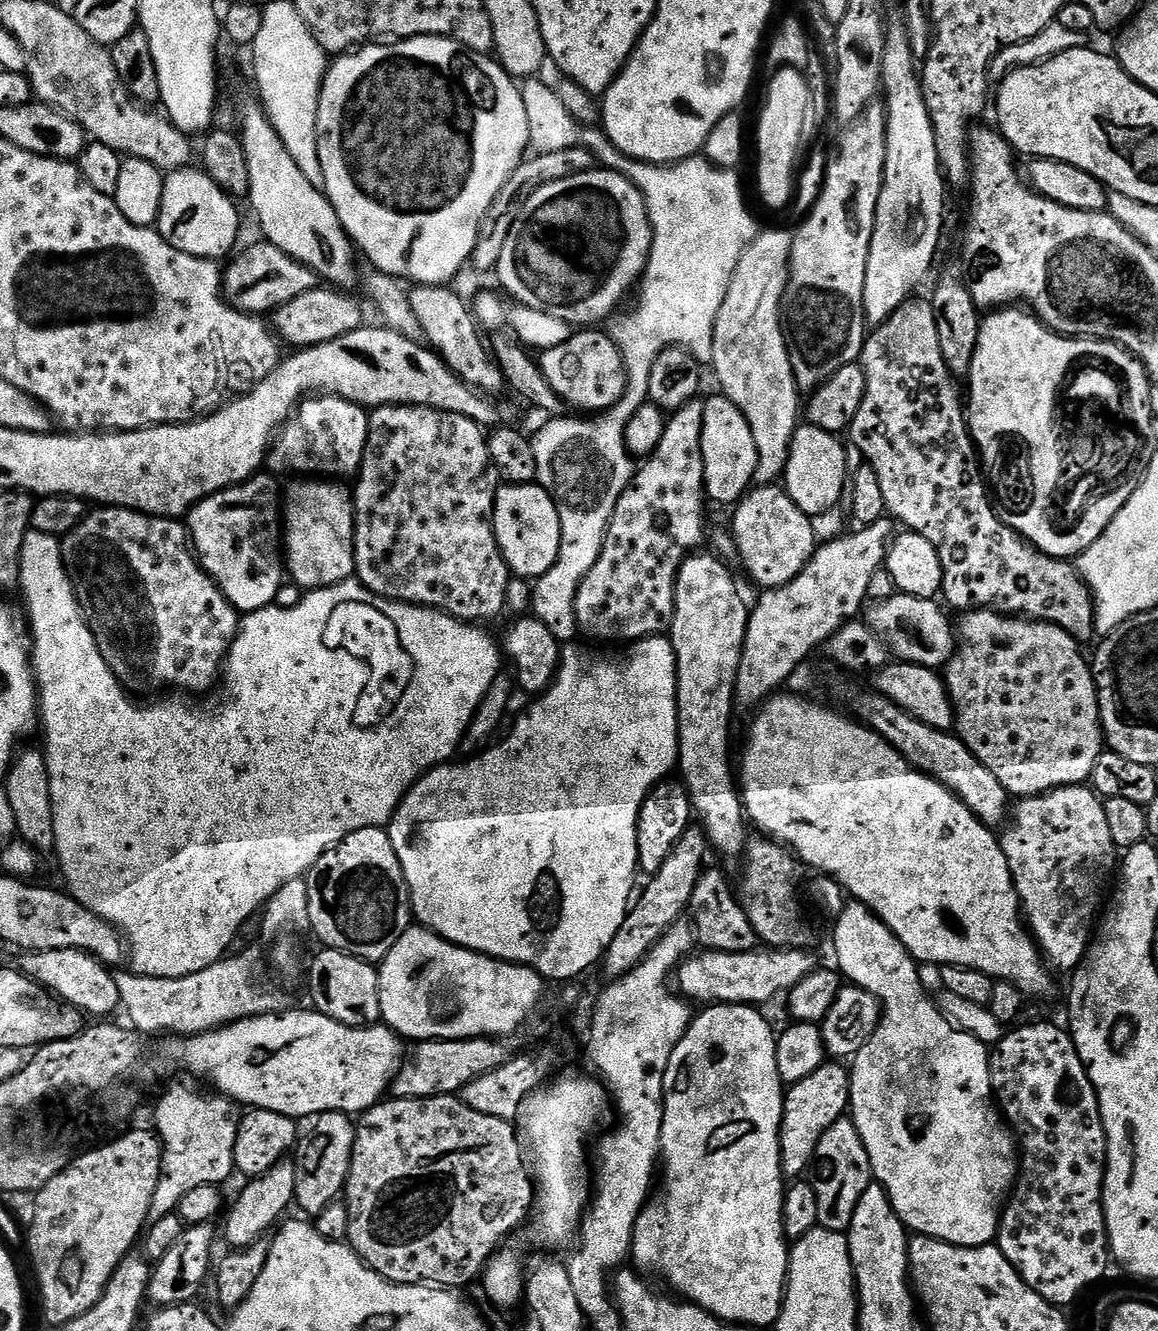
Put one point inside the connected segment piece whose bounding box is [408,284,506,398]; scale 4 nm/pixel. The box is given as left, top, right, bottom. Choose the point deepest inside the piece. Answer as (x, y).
(449, 324)

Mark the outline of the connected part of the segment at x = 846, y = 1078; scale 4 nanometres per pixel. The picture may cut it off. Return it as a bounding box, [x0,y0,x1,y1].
[780,1062,852,1178]

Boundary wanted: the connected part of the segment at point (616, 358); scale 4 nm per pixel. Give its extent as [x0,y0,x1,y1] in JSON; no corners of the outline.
[538,330,628,414]

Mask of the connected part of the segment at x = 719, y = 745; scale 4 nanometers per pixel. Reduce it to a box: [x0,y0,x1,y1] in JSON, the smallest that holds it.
[670,555,750,857]

